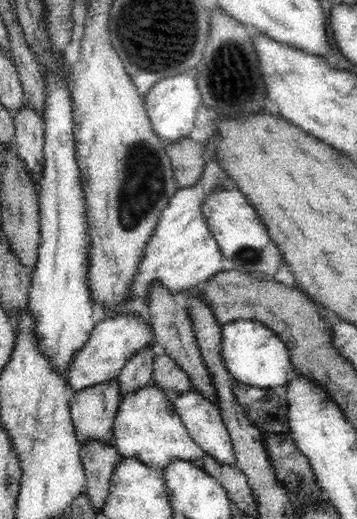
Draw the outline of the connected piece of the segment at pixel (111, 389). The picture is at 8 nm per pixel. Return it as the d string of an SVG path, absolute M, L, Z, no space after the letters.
M117 377L73 395L69 406L75 434L81 446L90 439L97 439L102 443L112 442L112 429L119 405Z

